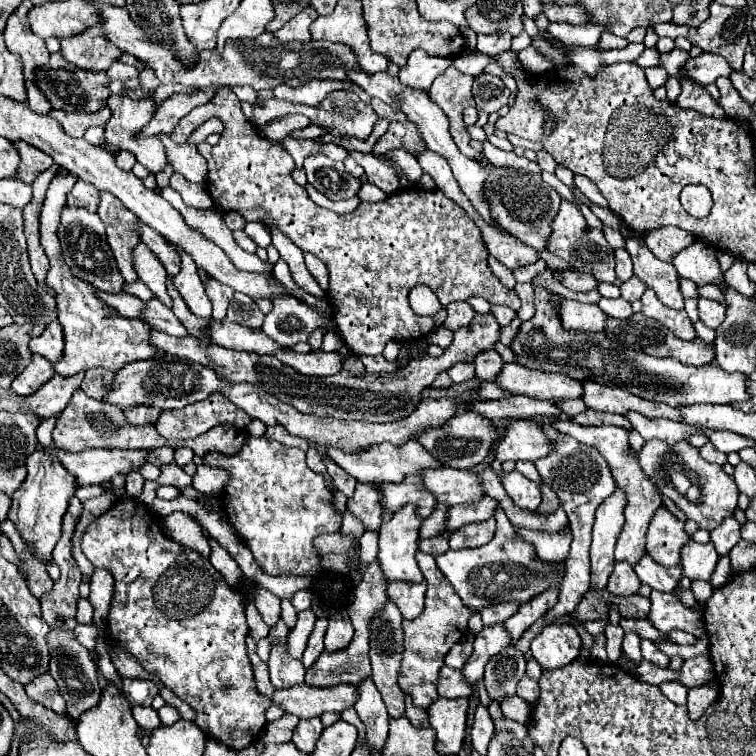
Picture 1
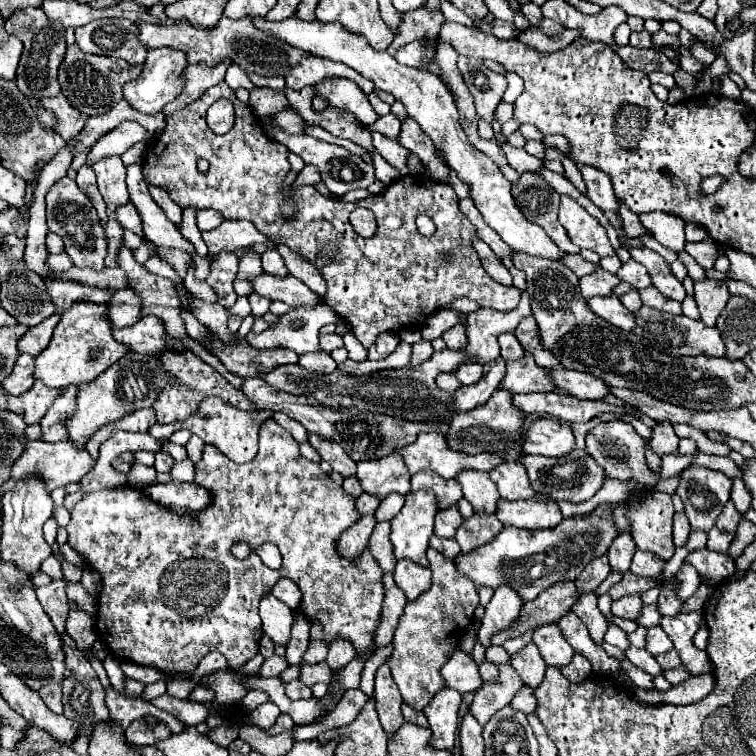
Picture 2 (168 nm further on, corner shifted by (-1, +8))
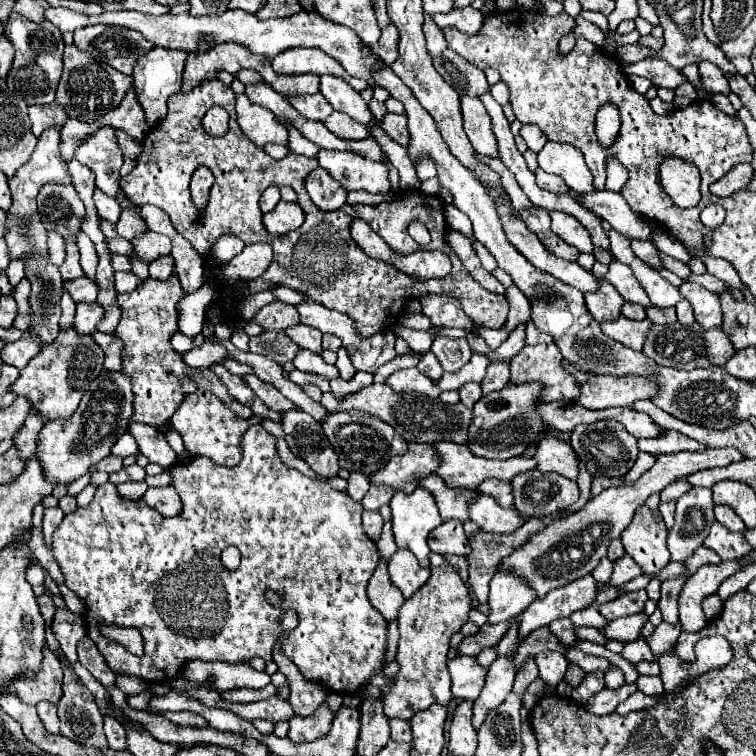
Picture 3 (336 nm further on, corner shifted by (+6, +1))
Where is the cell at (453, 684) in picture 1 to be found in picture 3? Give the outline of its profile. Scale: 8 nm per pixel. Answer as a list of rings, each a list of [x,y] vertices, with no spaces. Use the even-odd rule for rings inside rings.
[[[456,657],[448,663],[448,671],[456,699],[478,699],[488,669],[484,669],[476,657]]]

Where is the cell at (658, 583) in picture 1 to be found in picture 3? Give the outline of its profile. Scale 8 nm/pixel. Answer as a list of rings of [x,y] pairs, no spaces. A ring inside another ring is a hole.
[[[624,555],[622,559],[616,559],[614,561],[614,573],[612,573],[612,577],[610,577],[610,585],[622,585],[622,583],[628,583],[630,579],[634,579],[634,577],[638,577],[638,575],[642,575],[642,571],[640,571],[640,567],[636,565],[636,561],[630,557],[630,555]]]

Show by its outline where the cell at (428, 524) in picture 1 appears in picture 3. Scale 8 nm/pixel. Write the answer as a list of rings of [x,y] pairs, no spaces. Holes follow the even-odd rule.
[[[456,519],[436,527],[428,537],[428,545],[434,553],[468,555],[468,537],[462,529],[462,523],[458,523]]]

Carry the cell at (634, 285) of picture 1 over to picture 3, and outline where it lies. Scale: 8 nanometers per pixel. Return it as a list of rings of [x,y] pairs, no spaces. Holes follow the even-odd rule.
[[[612,261],[610,267],[608,267],[608,273],[604,277],[608,283],[612,283],[616,287],[616,291],[628,301],[628,303],[636,303],[636,305],[642,305],[644,309],[650,307],[650,299],[646,295],[646,291],[640,287],[640,283],[636,281],[632,269],[624,263],[618,263],[618,261]]]

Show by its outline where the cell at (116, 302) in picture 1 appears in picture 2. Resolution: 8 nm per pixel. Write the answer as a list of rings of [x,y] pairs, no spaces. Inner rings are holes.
[[[77,280],[47,282],[47,292],[49,292],[51,300],[55,302],[57,312],[67,310],[77,300],[101,304],[105,300],[111,300],[111,294],[115,294],[113,288],[87,288],[87,284],[79,284]]]

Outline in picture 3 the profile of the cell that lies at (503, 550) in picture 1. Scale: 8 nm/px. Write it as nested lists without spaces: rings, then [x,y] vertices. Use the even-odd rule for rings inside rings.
[[[734,447],[724,449],[704,449],[696,453],[670,453],[670,455],[658,455],[656,463],[650,471],[646,471],[636,483],[624,483],[618,487],[608,487],[608,491],[602,491],[600,495],[592,497],[584,509],[576,511],[574,515],[554,521],[544,531],[536,533],[526,545],[516,549],[512,555],[508,555],[500,569],[512,571],[516,575],[522,575],[530,587],[536,589],[538,597],[544,597],[548,591],[564,587],[588,573],[594,571],[594,567],[600,563],[600,559],[606,555],[608,543],[622,535],[622,531],[628,527],[628,523],[634,517],[634,511],[654,493],[660,493],[666,485],[672,481],[678,481],[682,477],[688,477],[696,471],[710,469],[710,467],[726,467],[734,461],[740,461],[744,455],[742,451],[736,451]]]

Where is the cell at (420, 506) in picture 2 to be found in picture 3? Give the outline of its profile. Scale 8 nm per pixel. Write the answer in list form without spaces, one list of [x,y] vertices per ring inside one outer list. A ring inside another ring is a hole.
[[[418,487],[410,495],[396,491],[390,499],[390,509],[396,545],[408,547],[416,555],[420,565],[428,567],[428,535],[442,523],[432,493],[422,487]]]

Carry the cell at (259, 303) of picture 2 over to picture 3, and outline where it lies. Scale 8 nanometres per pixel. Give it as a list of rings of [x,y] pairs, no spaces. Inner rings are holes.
[[[274,301],[274,303],[266,305],[266,307],[262,307],[258,311],[258,315],[254,317],[254,321],[258,321],[264,329],[286,331],[288,327],[294,327],[296,323],[300,323],[300,315],[298,315],[294,305]]]

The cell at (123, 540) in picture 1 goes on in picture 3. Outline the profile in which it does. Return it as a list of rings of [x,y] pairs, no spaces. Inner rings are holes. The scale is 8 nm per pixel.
[[[254,425],[248,427],[248,431],[242,435],[240,441],[242,447],[242,461],[236,467],[220,467],[216,463],[212,463],[208,457],[194,457],[186,463],[176,463],[172,467],[172,485],[176,487],[180,501],[182,501],[182,511],[176,517],[162,517],[156,509],[148,507],[144,499],[140,501],[126,501],[118,495],[116,485],[112,483],[104,483],[96,489],[94,499],[90,501],[88,507],[76,509],[74,513],[64,515],[64,521],[60,523],[60,527],[54,531],[52,535],[52,551],[56,555],[56,561],[60,565],[60,571],[64,575],[64,583],[66,587],[70,587],[84,603],[86,603],[86,613],[84,613],[84,621],[88,625],[88,637],[96,643],[96,647],[100,649],[100,653],[104,655],[108,667],[120,675],[136,675],[148,683],[168,683],[172,679],[178,677],[180,669],[184,663],[194,661],[194,659],[202,659],[202,661],[226,661],[226,663],[246,663],[252,657],[262,657],[264,661],[272,661],[272,649],[276,645],[276,623],[280,623],[280,613],[286,609],[296,609],[298,611],[298,627],[282,641],[282,651],[288,659],[294,661],[294,665],[300,669],[300,673],[308,679],[308,681],[318,681],[324,687],[332,689],[332,691],[342,691],[342,695],[356,695],[364,683],[368,683],[376,673],[382,671],[384,667],[384,653],[386,653],[386,629],[388,629],[388,621],[380,615],[380,611],[376,611],[368,597],[366,597],[366,585],[368,579],[372,577],[372,571],[376,569],[376,563],[380,559],[378,551],[376,551],[376,543],[372,539],[368,539],[368,535],[362,529],[362,505],[358,501],[352,501],[346,493],[332,489],[326,481],[318,481],[318,479],[310,479],[306,475],[302,475],[296,469],[288,469],[276,453],[276,439],[264,431],[262,425]],[[228,545],[244,545],[244,559],[240,563],[240,567],[236,571],[228,571],[222,561],[220,561],[220,553],[222,549],[226,549]],[[266,591],[276,591],[282,595],[280,607],[270,605],[266,599]],[[96,619],[102,619],[106,623],[116,623],[120,627],[134,627],[140,631],[142,639],[144,639],[144,655],[136,657],[132,653],[128,653],[128,649],[124,649],[124,645],[106,639],[98,625]]]

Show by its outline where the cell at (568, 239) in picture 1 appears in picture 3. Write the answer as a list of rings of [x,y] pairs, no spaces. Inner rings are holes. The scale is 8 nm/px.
[[[550,211],[552,219],[552,231],[566,241],[568,245],[574,245],[582,253],[592,253],[594,245],[588,235],[588,231],[578,223],[578,219],[572,219],[572,215],[564,215],[560,211]]]

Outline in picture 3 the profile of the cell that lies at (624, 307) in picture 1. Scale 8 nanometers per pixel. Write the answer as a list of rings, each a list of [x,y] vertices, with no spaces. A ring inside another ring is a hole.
[[[626,303],[626,305],[622,307],[622,315],[628,317],[628,319],[634,319],[634,321],[642,321],[642,319],[646,319],[644,309],[642,309],[640,305],[634,305],[634,303]]]

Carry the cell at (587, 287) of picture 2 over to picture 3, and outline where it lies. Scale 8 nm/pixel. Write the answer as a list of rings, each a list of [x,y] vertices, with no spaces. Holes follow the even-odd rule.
[[[604,281],[596,293],[586,295],[586,307],[598,323],[616,321],[622,315],[620,311],[622,305],[624,305],[624,299],[608,281]]]

